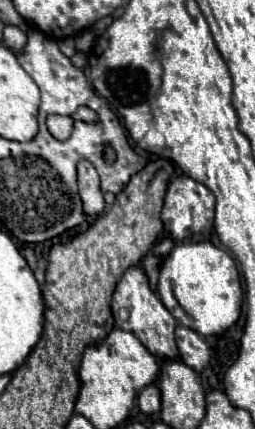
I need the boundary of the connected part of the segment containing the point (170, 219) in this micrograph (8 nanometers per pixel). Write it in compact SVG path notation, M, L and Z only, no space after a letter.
M177 176L171 180L165 194L161 220L175 240L189 238L191 234L211 232L213 216L215 196L207 186L197 186L197 182L189 176Z

